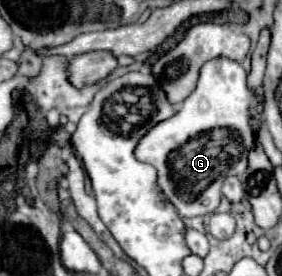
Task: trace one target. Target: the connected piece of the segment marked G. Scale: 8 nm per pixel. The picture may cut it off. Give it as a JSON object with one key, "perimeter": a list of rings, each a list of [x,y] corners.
{"perimeter":[[[211,59],[203,65],[195,91],[175,115],[157,123],[139,139],[135,157],[157,169],[159,189],[181,217],[213,213],[221,201],[223,179],[247,169],[247,151],[255,141],[255,131],[249,125],[251,103],[253,95],[247,87],[245,69],[237,61]]]}

